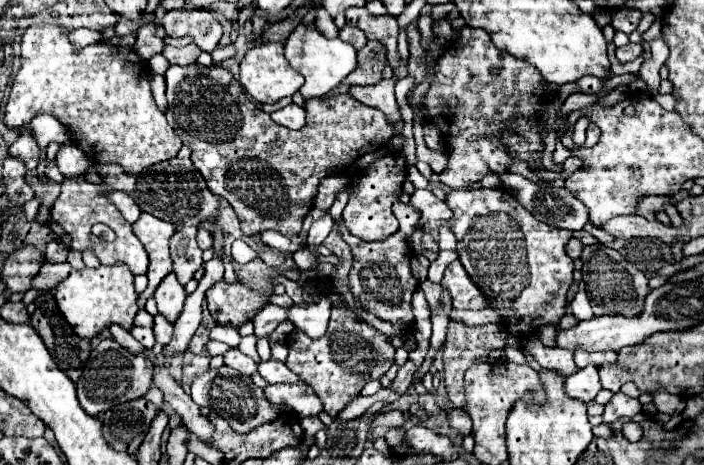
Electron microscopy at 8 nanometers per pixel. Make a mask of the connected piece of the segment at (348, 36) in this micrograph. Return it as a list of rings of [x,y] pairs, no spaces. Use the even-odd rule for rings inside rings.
[[[348,24],[340,30],[340,40],[352,44],[356,50],[362,50],[366,46],[366,42],[368,42],[362,30],[358,30],[356,26],[348,26]]]

